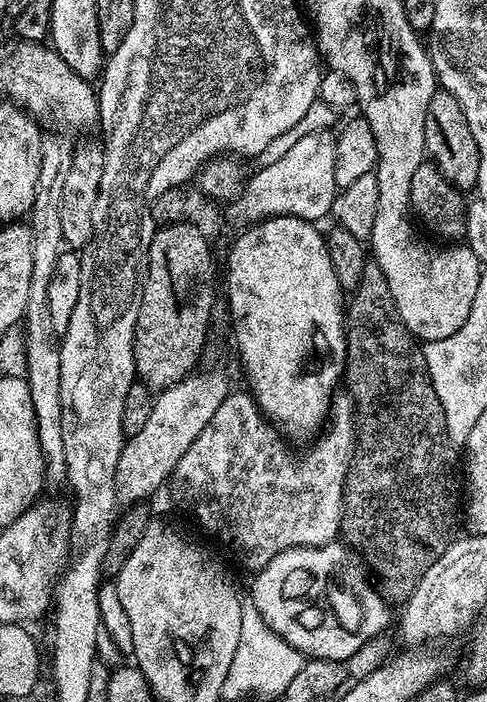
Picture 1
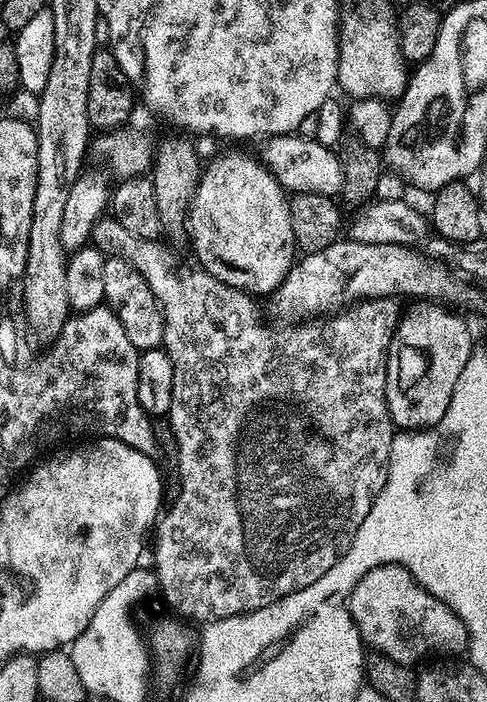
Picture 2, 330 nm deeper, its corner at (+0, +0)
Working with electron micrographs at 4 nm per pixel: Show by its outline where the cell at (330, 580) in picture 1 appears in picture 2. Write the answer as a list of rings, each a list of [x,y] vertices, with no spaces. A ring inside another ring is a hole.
[[[387,564],[366,574],[354,586],[348,610],[365,645],[399,664],[415,665],[415,660],[422,659],[428,651],[440,652],[436,654],[468,651],[468,628],[462,618],[446,602],[434,598],[401,564]]]

